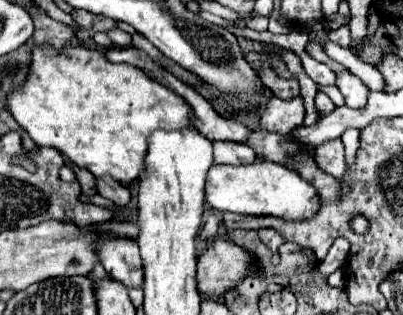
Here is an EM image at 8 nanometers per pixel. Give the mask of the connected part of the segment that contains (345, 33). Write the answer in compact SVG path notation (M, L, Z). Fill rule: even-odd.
M344 25L336 30L328 32L328 38L334 42L334 44L340 44L342 48L350 48L351 34L348 25Z

